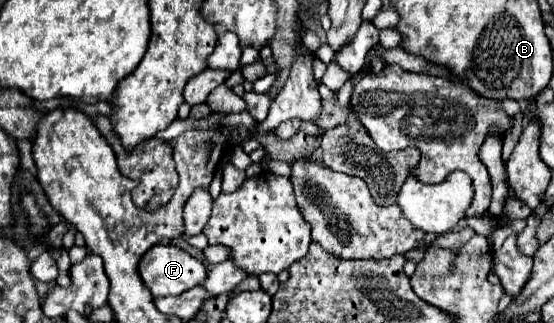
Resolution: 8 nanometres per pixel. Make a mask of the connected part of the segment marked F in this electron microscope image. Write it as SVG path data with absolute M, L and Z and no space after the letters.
M155 244L141 258L139 274L141 274L143 282L147 284L147 288L151 290L151 294L157 298L157 296L177 296L177 294L181 294L181 292L185 292L189 288L195 288L195 286L203 284L203 278L207 278L207 268L199 258L191 256L189 252L185 252L179 246Z

